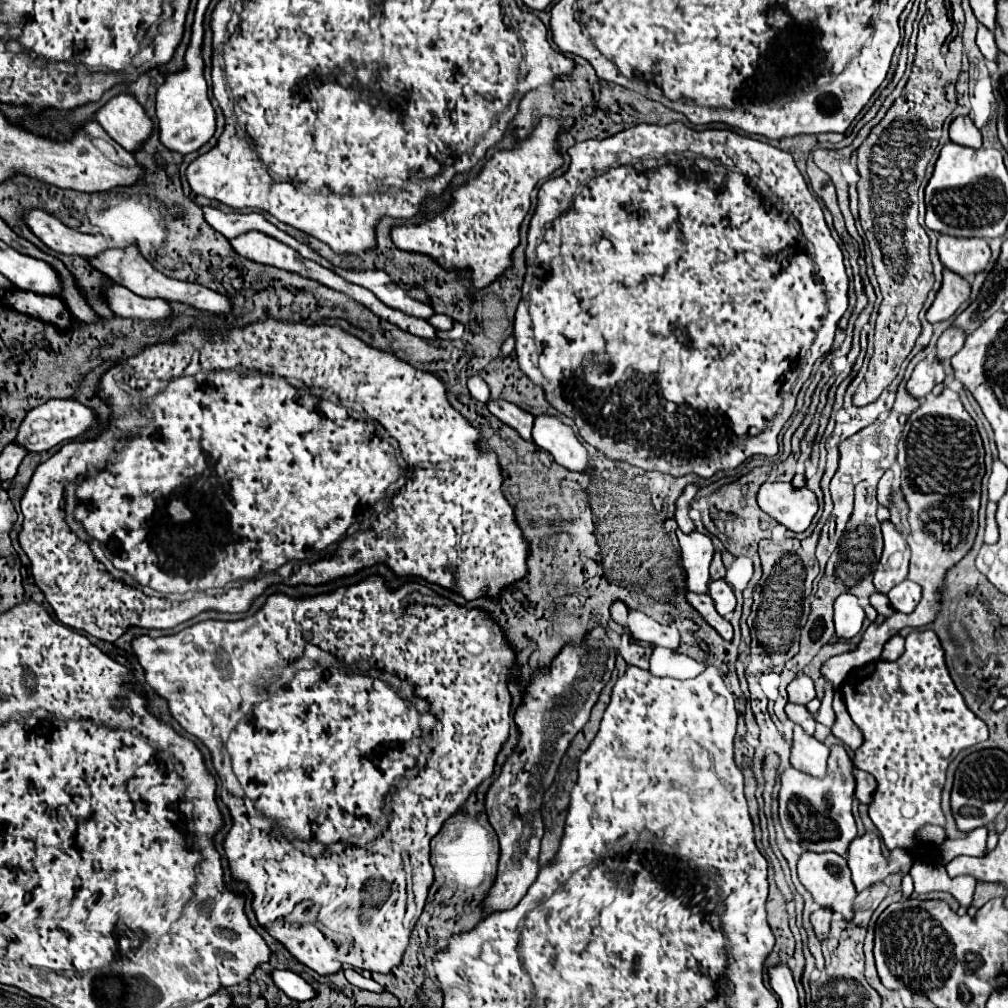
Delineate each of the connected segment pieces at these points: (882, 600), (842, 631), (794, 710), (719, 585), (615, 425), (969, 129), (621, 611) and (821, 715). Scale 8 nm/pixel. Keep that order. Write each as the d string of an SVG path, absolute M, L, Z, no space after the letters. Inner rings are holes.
M873 593L873 595L869 597L869 603L871 603L871 607L873 607L879 615L883 615L883 617L893 615L893 607L889 605L889 599L887 599L885 595L881 595L881 593Z
M843 593L839 599L835 599L833 609L835 609L833 623L835 623L837 637L841 637L841 639L855 637L861 631L861 625L865 619L859 599L855 595Z
M787 703L785 711L787 711L787 717L789 717L793 723L801 725L801 727L807 731L807 735L813 735L813 733L815 733L815 719L813 719L813 715L807 711L805 705Z
M717 579L709 583L709 595L715 603L715 609L719 615L729 615L735 609L735 595L725 579Z
M683 123L635 125L603 141L575 143L569 149L569 155L569 171L541 185L539 205L529 227L527 275L513 328L521 371L545 389L549 403L561 415L575 419L575 425L587 443L611 459L627 461L645 471L657 469L673 477L695 471L699 477L709 479L715 471L735 469L753 455L777 455L777 435L795 409L801 385L807 381L813 363L833 345L837 323L847 309L849 283L843 253L793 157L787 151L749 135L739 135L729 129L695 131ZM669 145L687 147L687 151L659 153L659 147ZM719 443L727 443L727 449L723 451ZM713 447L719 451L715 459L711 459L715 453Z
M969 115L953 119L953 123L949 127L949 135L951 135L953 143L959 143L959 145L965 145L965 147L971 147L971 149L981 147L981 133L979 133L979 129L975 127L975 123L971 121Z
M615 601L609 611L611 611L611 619L613 619L615 623L627 625L627 607L625 607L623 601Z
M824 699L821 700L821 706L818 710L816 721L825 726L833 726L833 723L835 722L835 715L831 708L831 704L824 708L825 702L826 701Z

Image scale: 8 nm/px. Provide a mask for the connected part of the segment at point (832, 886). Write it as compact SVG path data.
M805 851L799 859L797 865L797 873L799 873L799 881L803 883L803 887L811 893L811 897L815 899L815 903L819 907L825 907L833 913L839 913L845 921L851 921L855 915L855 885L851 881L851 871L847 867L847 861L837 855L837 853L811 853Z

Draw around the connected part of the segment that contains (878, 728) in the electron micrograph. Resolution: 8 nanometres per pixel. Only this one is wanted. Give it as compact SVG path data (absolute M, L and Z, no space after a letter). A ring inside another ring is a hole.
M917 631L905 637L905 653L889 663L875 661L869 667L859 669L843 685L841 693L853 723L863 731L863 745L855 749L853 765L871 773L877 779L877 791L869 805L869 817L881 833L887 849L901 847L905 851L925 853L927 847L915 841L915 833L927 825L945 825L941 811L941 789L945 785L945 771L963 749L987 739L987 725L965 705L961 693L955 689L949 671L945 667L943 649L933 631Z

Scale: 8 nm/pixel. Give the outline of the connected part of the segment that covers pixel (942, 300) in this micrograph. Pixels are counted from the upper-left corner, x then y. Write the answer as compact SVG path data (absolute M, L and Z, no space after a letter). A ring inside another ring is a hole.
M943 269L943 285L933 301L933 305L927 311L927 321L929 323L939 323L949 319L961 305L963 301L969 299L971 293L971 285L965 277Z

